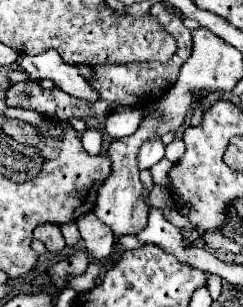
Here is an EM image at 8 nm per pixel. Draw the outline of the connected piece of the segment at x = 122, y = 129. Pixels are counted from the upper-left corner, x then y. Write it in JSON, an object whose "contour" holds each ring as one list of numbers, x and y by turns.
{"contour":[[119,106,105,120,105,132,113,138,131,136,143,120,143,110,137,106]]}

